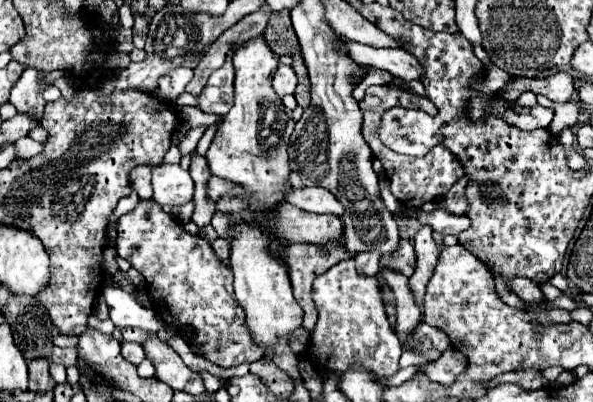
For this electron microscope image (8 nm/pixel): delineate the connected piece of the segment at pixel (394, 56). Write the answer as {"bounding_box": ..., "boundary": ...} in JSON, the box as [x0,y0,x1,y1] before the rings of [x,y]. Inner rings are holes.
{"bounding_box":[348,41,422,81],"boundary":[[[348,41],[348,55],[366,67],[378,67],[378,69],[386,69],[396,77],[402,77],[406,81],[410,79],[420,79],[422,77],[422,67],[416,61],[416,57],[412,57],[412,53],[408,53],[406,49],[400,47],[370,47],[358,41]]]}

